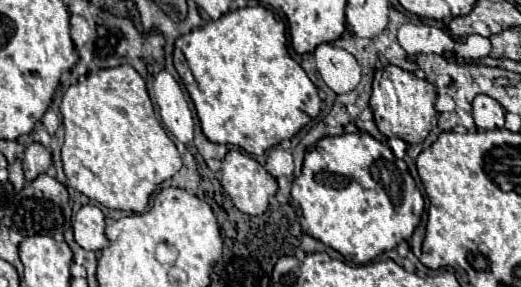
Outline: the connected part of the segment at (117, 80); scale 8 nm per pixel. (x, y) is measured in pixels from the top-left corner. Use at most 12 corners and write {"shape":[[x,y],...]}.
{"shape":[[133,66],[59,110],[67,184],[143,212],[181,168]]}

